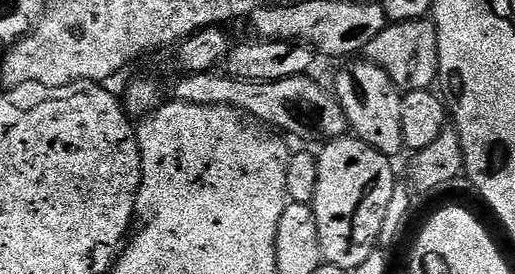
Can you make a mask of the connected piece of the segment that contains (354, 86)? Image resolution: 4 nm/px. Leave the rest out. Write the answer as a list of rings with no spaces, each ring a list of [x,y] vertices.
[[[356,58],[345,64],[348,65],[336,76],[334,95],[346,114],[351,135],[366,142],[366,146],[378,150],[384,156],[396,158],[399,152],[405,151],[402,138],[404,98],[401,89],[388,77],[386,70],[382,70],[367,58]]]

